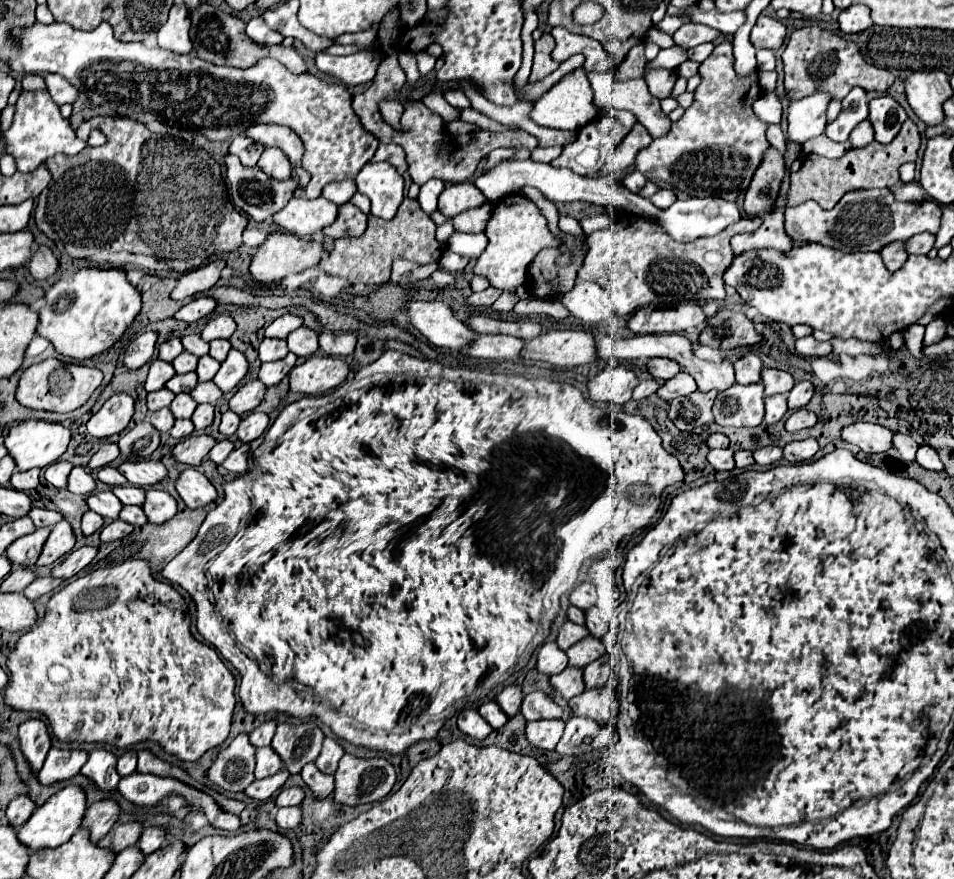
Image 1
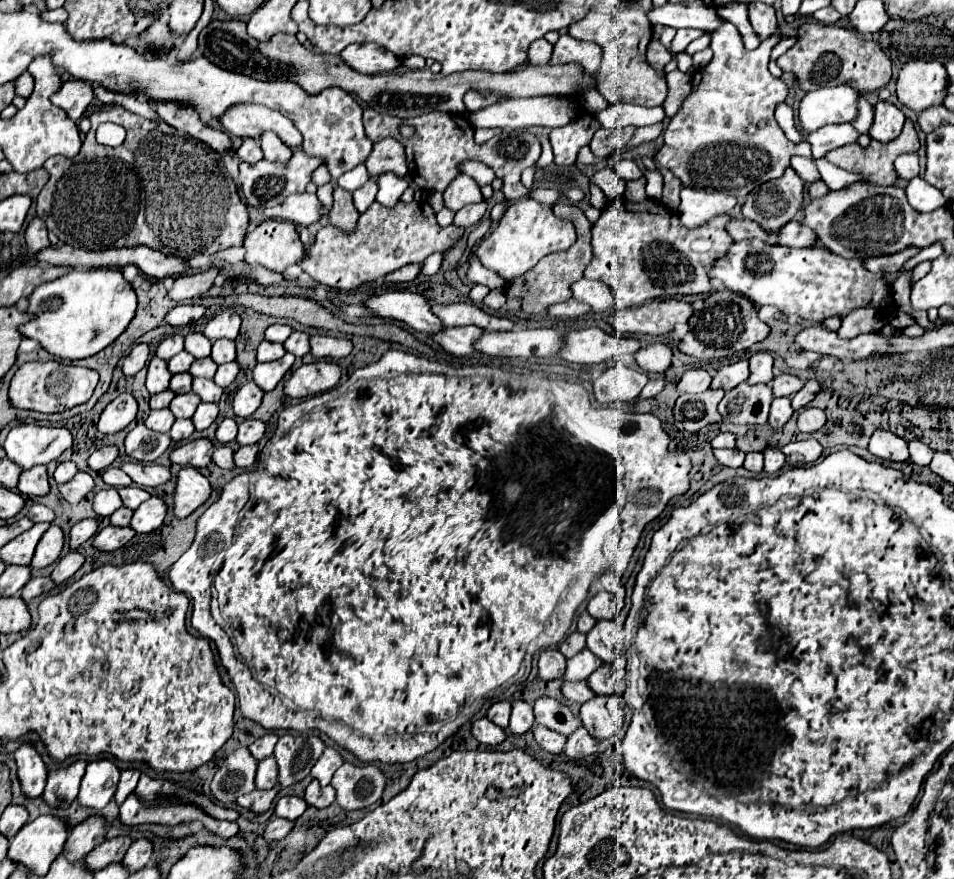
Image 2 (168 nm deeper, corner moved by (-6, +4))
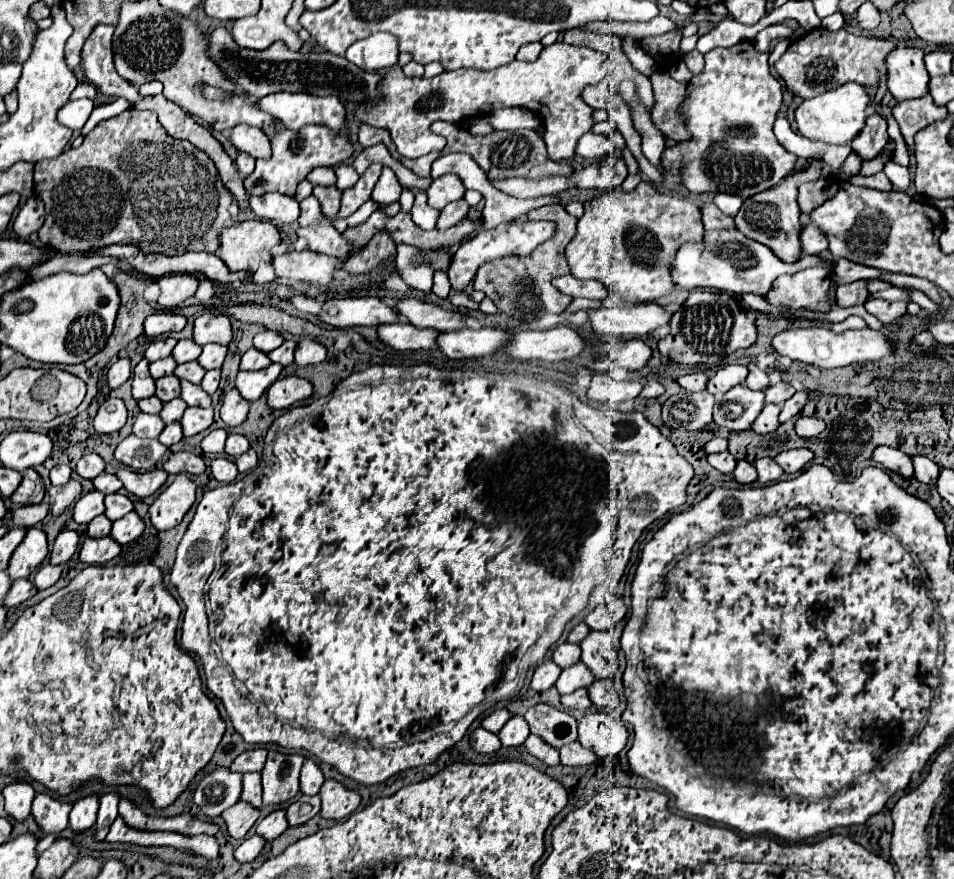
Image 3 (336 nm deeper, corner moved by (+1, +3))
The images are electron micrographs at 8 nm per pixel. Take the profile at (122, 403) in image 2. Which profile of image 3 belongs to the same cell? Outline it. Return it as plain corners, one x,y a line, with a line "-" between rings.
108,398
100,406
100,410
98,410
96,418
94,418
94,428
100,434
112,434
112,432
120,430
126,424
126,418
128,418
128,412
126,412
124,400

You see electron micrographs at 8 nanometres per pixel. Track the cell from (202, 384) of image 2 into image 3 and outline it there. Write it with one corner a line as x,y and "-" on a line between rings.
188,380
182,382
182,394
180,398
188,404
188,406
200,406
200,408
208,408
210,406
210,396
204,394
204,390
198,384
192,384

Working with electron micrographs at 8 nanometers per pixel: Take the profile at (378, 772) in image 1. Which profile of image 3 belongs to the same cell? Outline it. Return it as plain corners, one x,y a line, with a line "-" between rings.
328,778
322,784
320,796
322,796
320,816
322,818
334,818
334,820
348,818
362,802
362,796
358,790
350,790
334,778

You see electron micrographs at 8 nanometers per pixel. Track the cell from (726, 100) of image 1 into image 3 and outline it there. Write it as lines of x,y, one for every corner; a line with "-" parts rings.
744,42
734,48
714,48
704,56
704,70
688,82
680,114
692,138
666,148
660,162
666,174
682,178
682,184
688,192
724,192
738,194
740,198
750,198
756,192
774,188
784,176
794,170
796,156
784,150
772,132
772,124
782,106
782,84
770,74
768,56
770,52
756,50
752,42

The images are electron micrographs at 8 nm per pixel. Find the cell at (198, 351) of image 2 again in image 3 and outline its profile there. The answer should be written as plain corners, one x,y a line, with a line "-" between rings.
178,340
172,356
178,364
184,364
184,362
190,362
190,360
198,360
200,352
202,352
202,346
196,344
194,340

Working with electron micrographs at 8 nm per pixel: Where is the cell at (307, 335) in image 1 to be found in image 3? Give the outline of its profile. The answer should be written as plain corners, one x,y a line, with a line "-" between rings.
286,340
282,346
278,346
276,350
268,352
272,362
278,362
282,366
288,366
294,362
294,350
296,350
296,342
294,340

